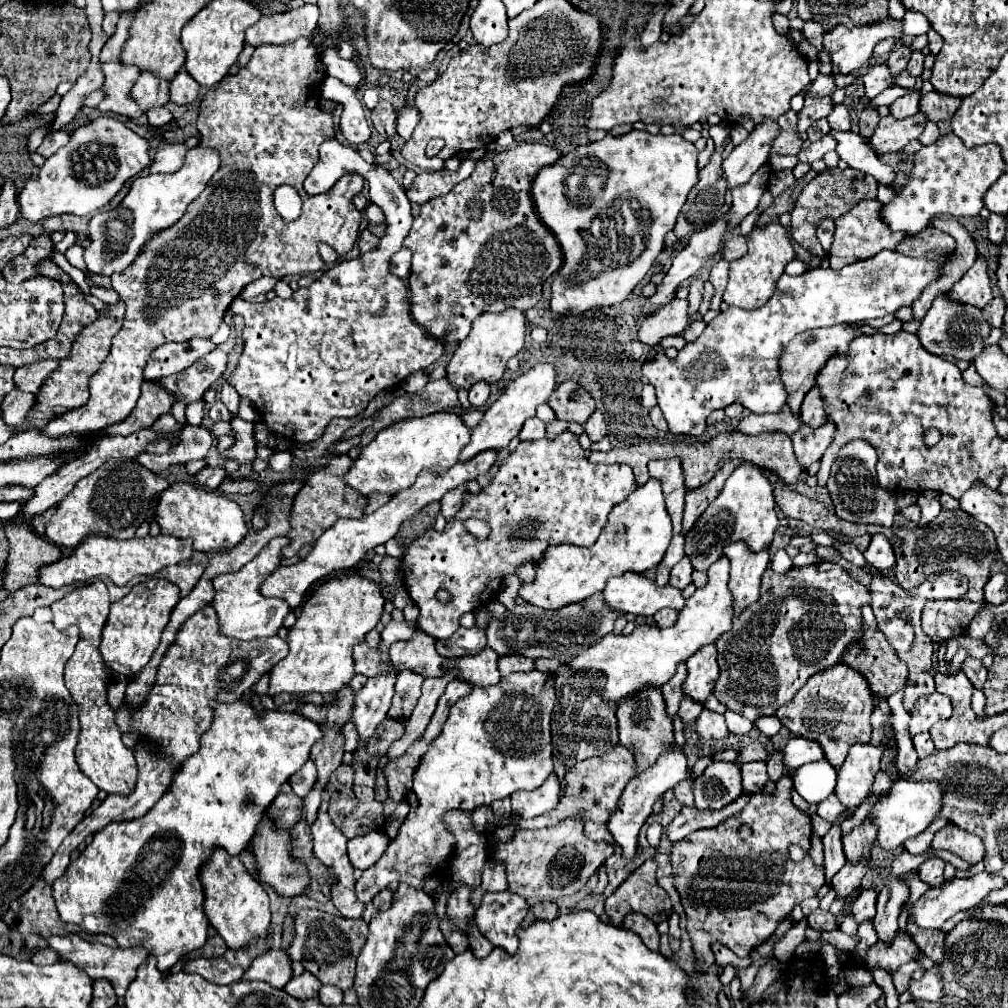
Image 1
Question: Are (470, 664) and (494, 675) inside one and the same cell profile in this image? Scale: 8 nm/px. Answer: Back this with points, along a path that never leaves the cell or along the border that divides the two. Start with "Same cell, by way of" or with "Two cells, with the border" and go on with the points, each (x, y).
Same cell, by way of (491, 677)

